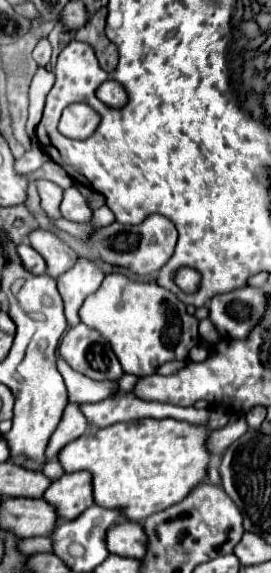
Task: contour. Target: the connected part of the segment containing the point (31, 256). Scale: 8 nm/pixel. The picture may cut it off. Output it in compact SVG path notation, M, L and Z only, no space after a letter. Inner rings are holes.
M21 243L21 245L17 247L17 253L19 253L19 257L21 257L21 261L23 261L25 269L27 269L27 271L31 271L33 275L41 275L41 273L45 273L45 271L47 271L45 259L43 259L41 255L37 255L37 251L33 251L33 247L31 247L31 245Z

